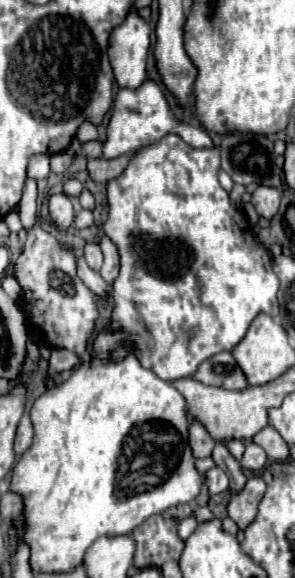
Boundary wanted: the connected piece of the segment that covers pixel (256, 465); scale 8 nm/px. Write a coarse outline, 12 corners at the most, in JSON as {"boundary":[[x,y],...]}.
{"boundary":[[246,444],[242,468],[262,470],[268,456],[258,444]]}

